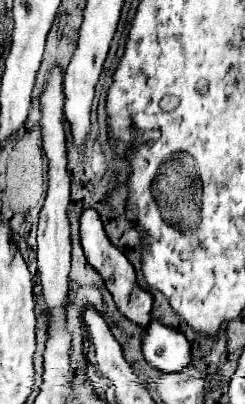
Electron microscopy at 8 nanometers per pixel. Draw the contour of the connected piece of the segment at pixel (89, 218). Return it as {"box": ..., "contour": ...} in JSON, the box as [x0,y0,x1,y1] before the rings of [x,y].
{"box":[79,208,153,328],"contour":[[[87,208],[87,210],[83,210],[79,222],[81,222],[81,244],[83,244],[83,250],[85,250],[87,262],[89,262],[89,264],[103,276],[107,290],[109,290],[109,292],[113,294],[113,298],[115,298],[117,308],[119,308],[131,322],[139,324],[141,328],[147,326],[149,320],[151,320],[153,296],[137,286],[135,270],[133,270],[131,262],[127,260],[127,256],[123,254],[123,250],[119,250],[117,246],[111,244],[107,232],[105,232],[105,228],[103,228],[103,220],[101,220],[101,216],[97,214],[97,210]]]}

